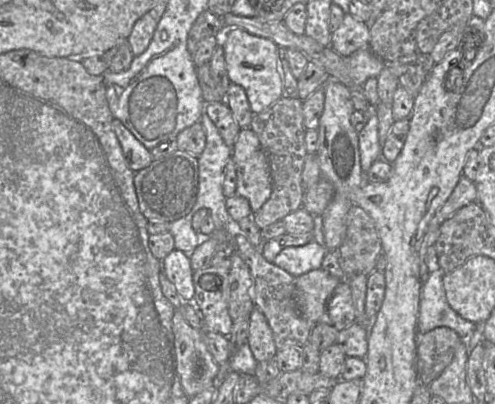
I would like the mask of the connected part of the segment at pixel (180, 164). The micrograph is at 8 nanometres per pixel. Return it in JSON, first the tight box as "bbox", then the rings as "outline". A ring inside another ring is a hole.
{"bbox":[134,151,198,223],"outline":[[[177,151],[137,172],[134,185],[139,208],[149,223],[172,222],[187,215],[195,205],[198,191],[198,158],[185,151]]]}

